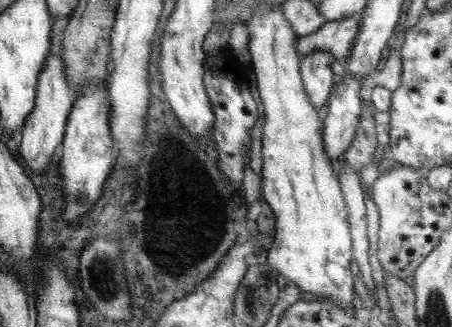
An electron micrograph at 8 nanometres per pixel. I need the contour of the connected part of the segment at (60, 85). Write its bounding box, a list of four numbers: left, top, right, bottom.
[18,19,75,175]

